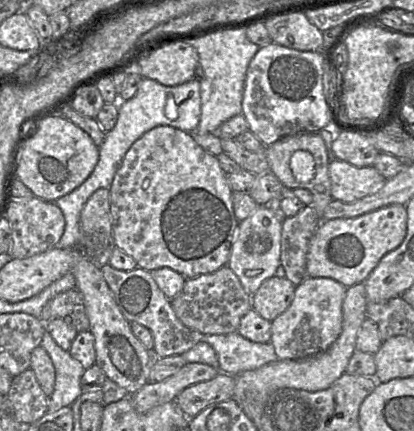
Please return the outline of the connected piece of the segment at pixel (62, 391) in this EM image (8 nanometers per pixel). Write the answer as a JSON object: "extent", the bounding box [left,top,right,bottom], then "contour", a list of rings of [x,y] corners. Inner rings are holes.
{"extent":[40,331,85,411],"contour":[[[47,331],[40,346],[47,351],[55,368],[54,391],[48,400],[48,411],[71,406],[82,393],[80,380],[85,368],[69,351],[63,350]]]}

